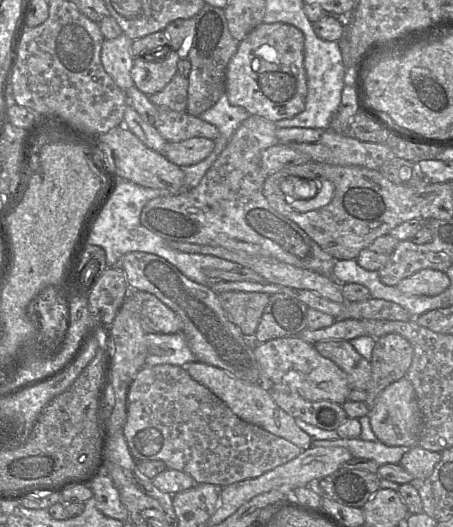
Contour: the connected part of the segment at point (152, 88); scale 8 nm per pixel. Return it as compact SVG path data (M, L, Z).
M171 50L166 58L159 61L134 57L130 71L134 85L146 95L161 91L177 73L177 63L182 54L183 52Z

